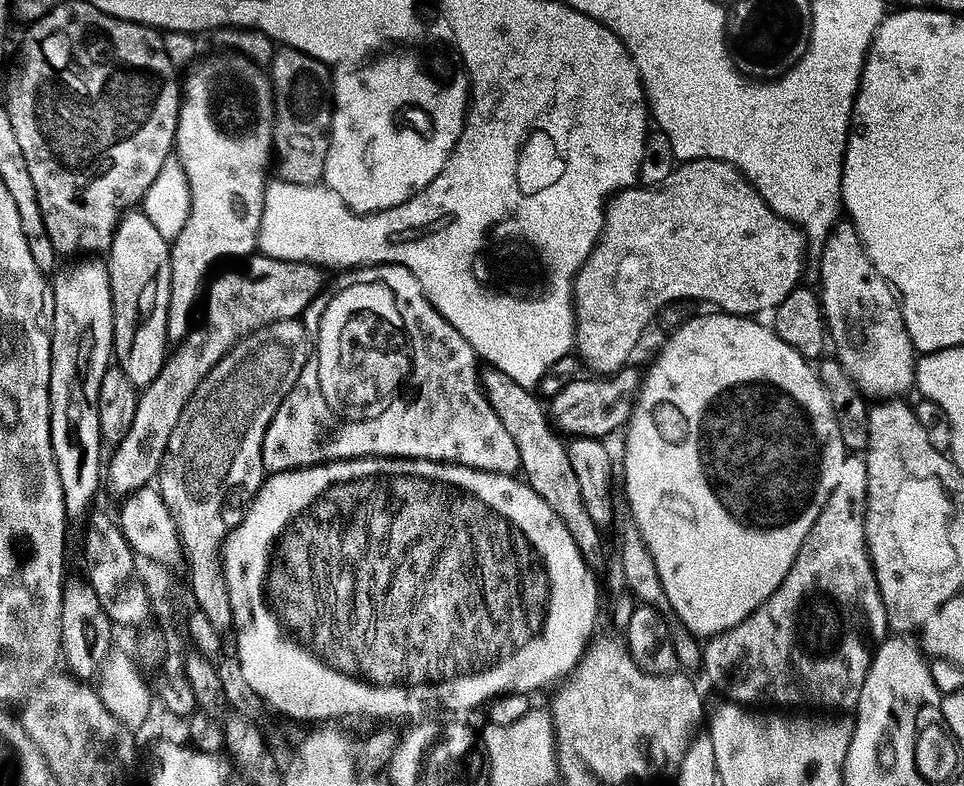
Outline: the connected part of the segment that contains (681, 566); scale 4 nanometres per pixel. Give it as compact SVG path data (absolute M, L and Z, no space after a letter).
M727 314L712 315L716 316L696 316L667 337L648 376L646 372L643 377L638 399L626 427L628 449L624 452L624 488L628 491L628 504L636 519L635 527L643 536L644 545L652 551L656 569L664 584L666 604L676 611L675 619L685 624L697 638L711 638L737 628L747 616L761 611L766 602L771 601L773 594L790 574L834 486L838 486L846 455L842 434L834 418L834 406L830 406L830 398L817 378L813 365L802 354L786 346L786 342L782 342L771 327L763 328L756 324L760 322L755 319Z

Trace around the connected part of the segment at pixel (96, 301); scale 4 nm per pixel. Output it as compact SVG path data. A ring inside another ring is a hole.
M84 258L80 260L81 264L61 267L55 273L52 289L54 318L50 434L54 458L58 462L58 474L62 478L64 506L72 522L80 519L83 521L89 515L93 507L92 499L100 484L102 488L102 465L106 460L106 448L100 435L98 402L102 378L113 367L116 351L112 283L108 277L107 263L100 261L99 264L96 260L99 259Z

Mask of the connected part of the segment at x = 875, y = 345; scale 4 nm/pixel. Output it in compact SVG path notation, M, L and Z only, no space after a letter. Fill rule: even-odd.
M841 222L837 224L835 230L830 234L830 238L824 244L819 256L820 288L818 287L818 295L824 305L824 318L828 321L828 335L830 337L831 347L834 349L835 359L839 360L841 366L846 370L846 374L850 374L850 378L860 387L860 391L864 393L865 397L879 398L881 401L907 397L907 392L910 390L913 391L916 383L916 361L918 359L918 353L916 347L912 344L910 334L906 330L906 322L904 321L904 315L900 312L900 301L897 293L894 291L892 285L882 278L882 274L878 274L878 270L872 264L872 260L864 248L864 243L858 234L855 224L851 222Z

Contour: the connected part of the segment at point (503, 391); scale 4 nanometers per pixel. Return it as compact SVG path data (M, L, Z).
M493 368L485 369L481 373L481 384L491 408L502 426L509 431L510 438L514 439L525 481L558 514L585 559L594 562L602 544L601 529L585 508L581 486L568 460L567 445L561 442L563 439L555 432L545 405L540 404L541 399L531 389L519 386L512 378Z

